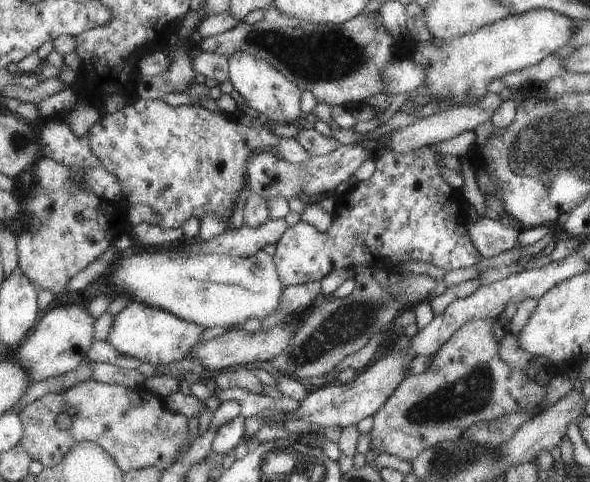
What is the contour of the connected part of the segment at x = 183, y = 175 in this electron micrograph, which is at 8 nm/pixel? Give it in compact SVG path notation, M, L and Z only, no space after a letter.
M139 98L134 102L134 104L131 103L131 106L124 106L122 109L119 109L114 113L103 115L95 124L93 124L93 126L91 126L91 128L89 128L85 137L89 138L90 149L94 151L100 159L102 159L102 168L119 179L123 196L122 204L126 207L129 205L147 205L148 207L151 207L160 216L160 222L157 225L164 229L172 229L182 226L188 218L191 218L191 216L193 216L193 218L197 218L198 220L201 220L200 218L203 218L205 214L209 213L231 217L234 209L236 208L233 207L233 203L237 200L240 190L245 184L245 180L248 179L248 173L246 172L247 157L253 153L269 151L273 154L270 149L274 148L273 150L278 149L280 152L280 154L276 155L277 158L284 158L290 163L299 164L307 162L311 157L313 157L307 153L306 147L297 141L297 139L284 139L279 135L276 135L270 130L270 124L267 124L267 122L264 122L262 126L248 128L240 125L237 121L233 122L233 120L227 119L226 114L223 117L221 114L209 112L208 110L195 105L179 105L172 107L168 103L165 103L163 99Z

